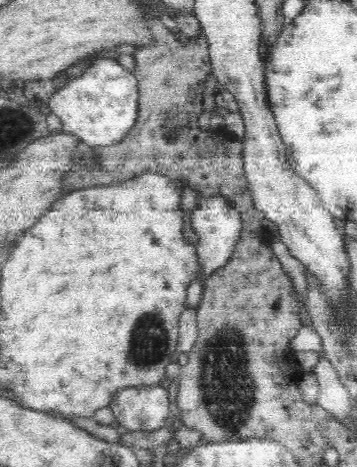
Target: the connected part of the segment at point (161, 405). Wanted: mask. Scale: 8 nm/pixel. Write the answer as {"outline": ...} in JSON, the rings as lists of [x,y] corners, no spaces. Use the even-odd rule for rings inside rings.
{"outline":[[[158,384],[124,386],[110,396],[108,406],[122,431],[152,431],[165,426],[170,413],[169,390]]]}

